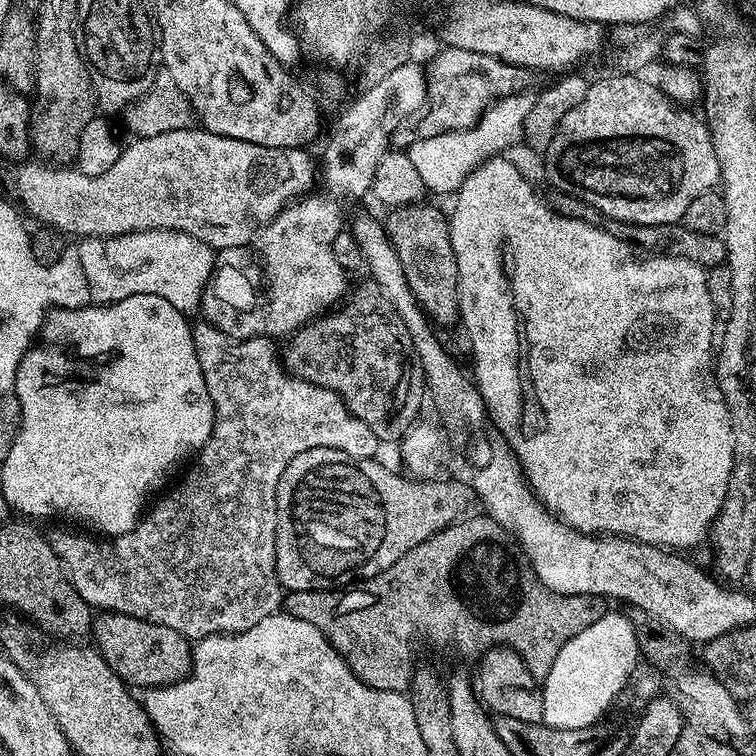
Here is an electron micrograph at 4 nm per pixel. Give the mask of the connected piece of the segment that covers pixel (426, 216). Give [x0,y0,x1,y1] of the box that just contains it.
[383,202,461,325]

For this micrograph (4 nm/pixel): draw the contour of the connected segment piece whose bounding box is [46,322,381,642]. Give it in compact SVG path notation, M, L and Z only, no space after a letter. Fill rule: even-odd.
M200 322L200 325L197 323L193 327L192 337L198 354L198 362L202 366L202 374L206 378L206 390L210 390L216 417L206 446L187 469L188 480L182 481L181 484L173 483L170 490L165 491L151 505L150 511L132 532L108 539L97 538L83 531L80 531L81 533L67 532L66 529L60 528L57 532L47 533L46 539L48 545L54 550L54 554L58 554L58 558L64 563L64 571L68 581L74 586L74 590L78 590L80 597L87 604L91 604L93 609L142 618L158 626L170 626L170 630L178 630L178 634L187 636L189 641L195 642L204 636L218 636L225 632L245 632L250 630L250 626L258 626L262 618L277 615L281 611L286 592L280 587L280 579L276 573L276 491L280 480L284 477L286 466L290 466L290 462L298 458L298 454L311 448L337 448L351 456L353 460L371 460L377 455L376 451L380 448L381 437L378 432L378 437L376 437L376 432L372 429L375 427L369 426L359 416L352 415L348 405L344 403L343 396L337 392L331 392L328 388L313 384L311 380L293 378L289 375L278 355L278 348L272 345L275 343L269 337L256 336L253 340L233 342L223 336L214 325L207 322Z

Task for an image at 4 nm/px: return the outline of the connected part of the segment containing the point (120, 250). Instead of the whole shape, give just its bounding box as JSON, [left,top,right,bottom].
[78,228,218,314]

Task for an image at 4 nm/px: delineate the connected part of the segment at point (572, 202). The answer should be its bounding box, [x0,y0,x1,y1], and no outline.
[554,194,725,270]

